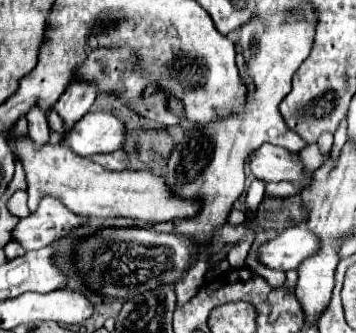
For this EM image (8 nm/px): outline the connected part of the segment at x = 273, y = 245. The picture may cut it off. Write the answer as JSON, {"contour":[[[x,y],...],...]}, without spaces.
{"contour":[[[302,225],[280,231],[274,239],[258,249],[258,261],[276,271],[298,269],[298,265],[320,249],[320,239]]]}

